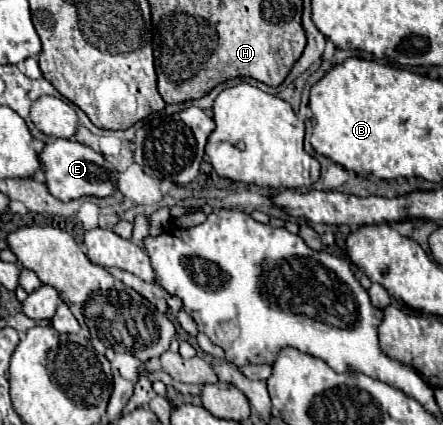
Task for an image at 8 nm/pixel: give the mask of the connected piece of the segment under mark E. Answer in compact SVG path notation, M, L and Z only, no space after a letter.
M50 140L40 152L40 160L46 172L46 186L52 196L58 196L58 200L76 200L82 196L106 198L118 190L118 170L100 152L78 140Z

